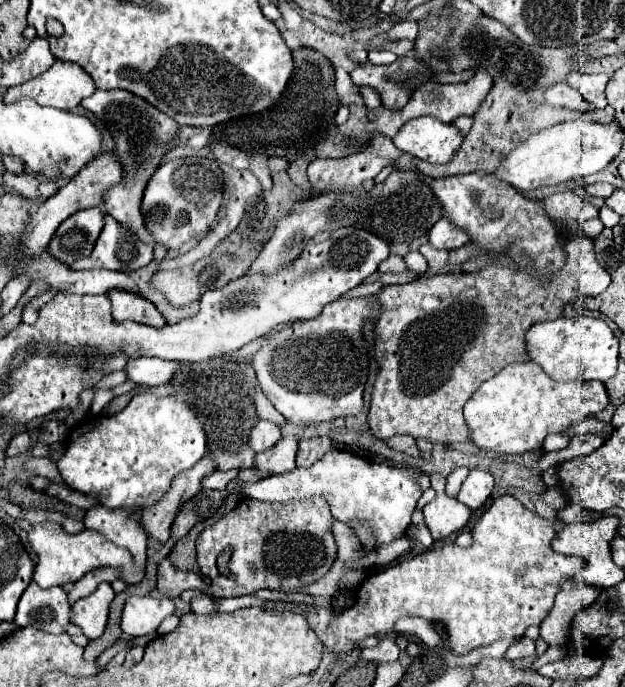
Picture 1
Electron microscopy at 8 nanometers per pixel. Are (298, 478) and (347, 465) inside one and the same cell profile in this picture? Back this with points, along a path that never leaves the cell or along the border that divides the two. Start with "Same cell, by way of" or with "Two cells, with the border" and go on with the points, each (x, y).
Same cell, by way of (324, 481)

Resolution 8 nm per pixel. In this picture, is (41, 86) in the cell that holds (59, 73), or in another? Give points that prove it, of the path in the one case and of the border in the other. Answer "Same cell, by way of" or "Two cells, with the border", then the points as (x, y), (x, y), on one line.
Same cell, by way of (49, 82)

